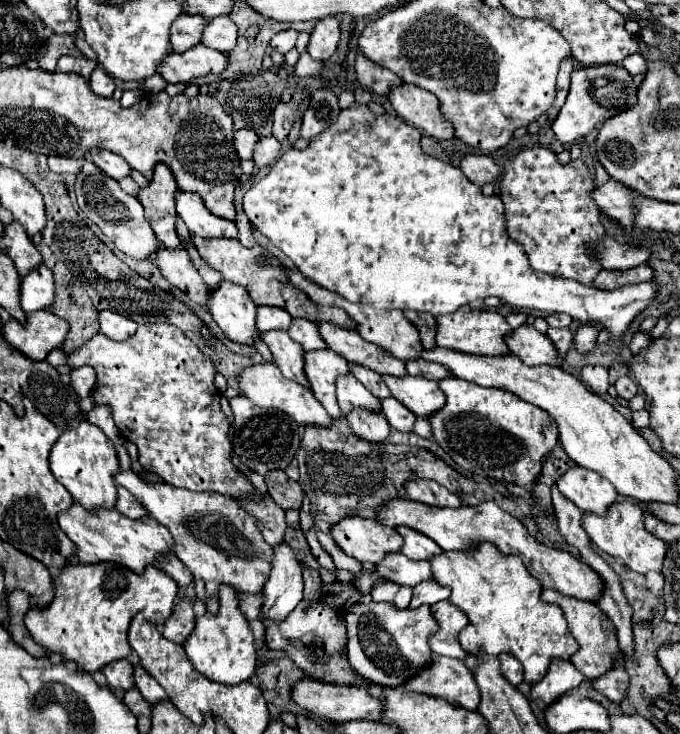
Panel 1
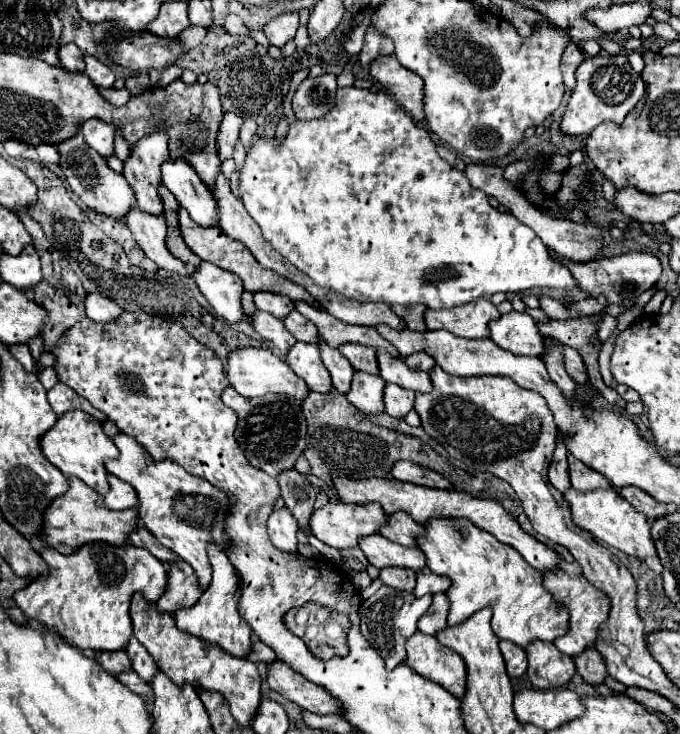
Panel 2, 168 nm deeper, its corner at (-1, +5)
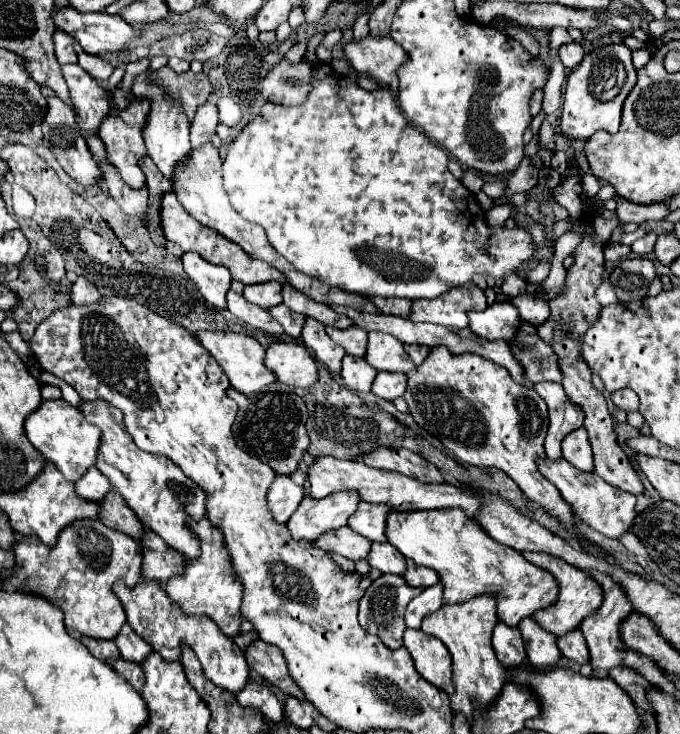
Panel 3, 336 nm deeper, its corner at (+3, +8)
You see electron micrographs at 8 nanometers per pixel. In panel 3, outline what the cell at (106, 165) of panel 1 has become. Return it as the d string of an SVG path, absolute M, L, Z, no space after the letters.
M64 64L60 68L70 88L82 132L98 132L100 122L110 110L110 94L98 86L98 82L88 76L78 64Z

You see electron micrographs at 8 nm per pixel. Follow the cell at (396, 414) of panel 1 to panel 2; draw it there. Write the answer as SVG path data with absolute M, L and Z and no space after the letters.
M388 383L384 387L384 405L386 405L386 413L390 417L404 419L406 413L414 409L414 393Z

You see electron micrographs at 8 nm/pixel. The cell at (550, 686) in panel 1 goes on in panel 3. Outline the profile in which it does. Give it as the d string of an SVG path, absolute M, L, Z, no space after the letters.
M524 618L518 624L522 636L524 636L524 644L526 644L526 654L528 654L528 662L534 668L552 668L558 660L560 660L560 650L556 646L556 636L552 636L550 632L544 632L544 628L540 628L532 618Z

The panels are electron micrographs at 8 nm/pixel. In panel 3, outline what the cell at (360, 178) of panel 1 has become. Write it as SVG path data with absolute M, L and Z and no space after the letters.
M316 62L312 68L312 90L304 104L300 106L278 106L278 104L264 104L260 108L260 114L256 114L242 130L240 134L228 144L226 156L222 162L222 178L224 178L224 190L230 196L230 204L240 212L248 222L258 224L266 230L270 244L278 254L282 254L290 264L294 264L300 272L324 280L326 284L332 284L336 288L344 288L346 292L362 294L362 296L398 296L398 298L436 298L444 292L448 292L454 286L462 286L472 280L476 272L488 276L494 274L494 278L504 278L508 272L516 272L520 264L524 264L528 258L534 256L536 248L532 246L530 236L524 228L506 230L492 228L486 224L484 216L486 212L478 206L472 192L464 188L460 180L456 180L448 172L448 154L432 144L428 136L424 136L420 130L408 124L408 120L402 116L398 104L394 102L390 90L376 88L374 92L368 92L360 88L354 82L348 82L344 76L336 74L330 64Z

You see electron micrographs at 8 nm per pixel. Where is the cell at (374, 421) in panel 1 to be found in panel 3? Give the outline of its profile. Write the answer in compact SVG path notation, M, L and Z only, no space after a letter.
M346 354L342 360L340 376L344 378L344 382L350 390L370 392L372 382L376 378L376 370L364 358L354 358L354 356Z

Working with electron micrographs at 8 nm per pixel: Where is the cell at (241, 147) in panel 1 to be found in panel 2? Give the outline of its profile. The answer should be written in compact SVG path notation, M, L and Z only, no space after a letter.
M226 113L222 123L220 123L220 131L218 131L218 149L220 149L220 159L226 161L234 155L236 151L236 143L240 139L240 127L242 127L244 119L232 113Z

